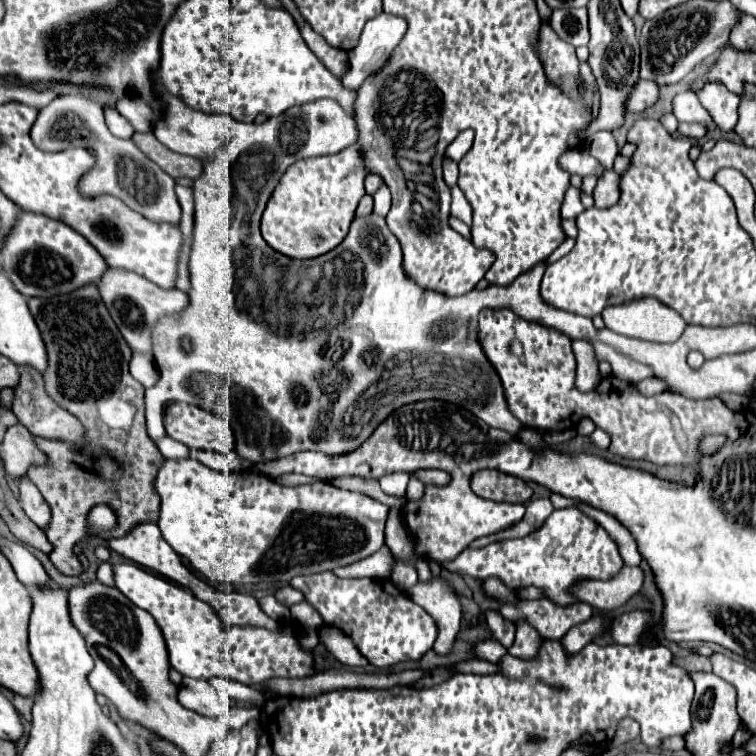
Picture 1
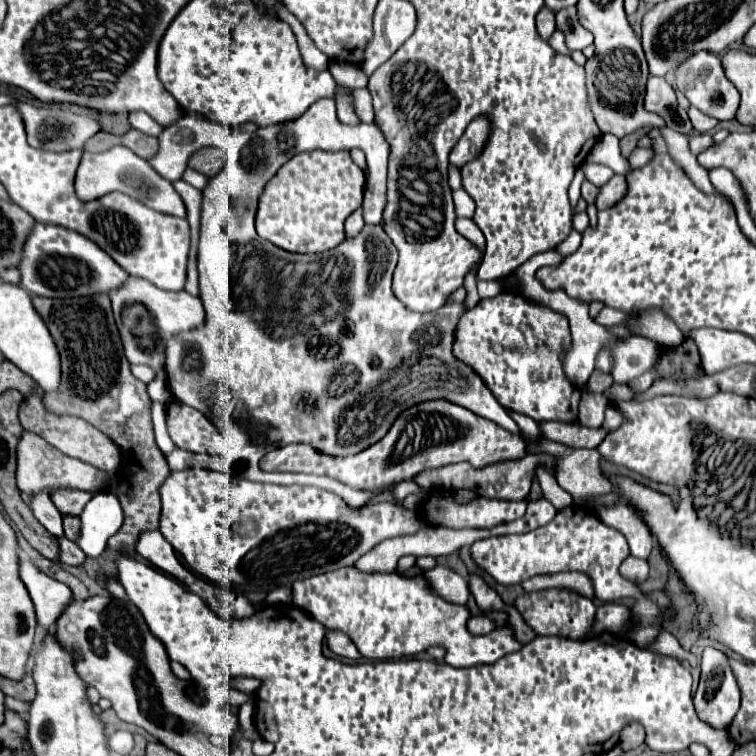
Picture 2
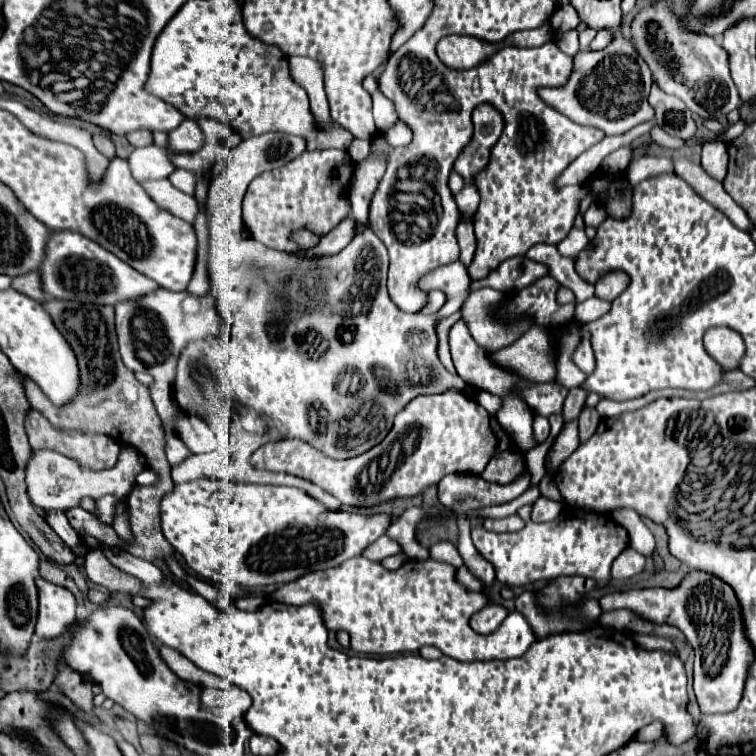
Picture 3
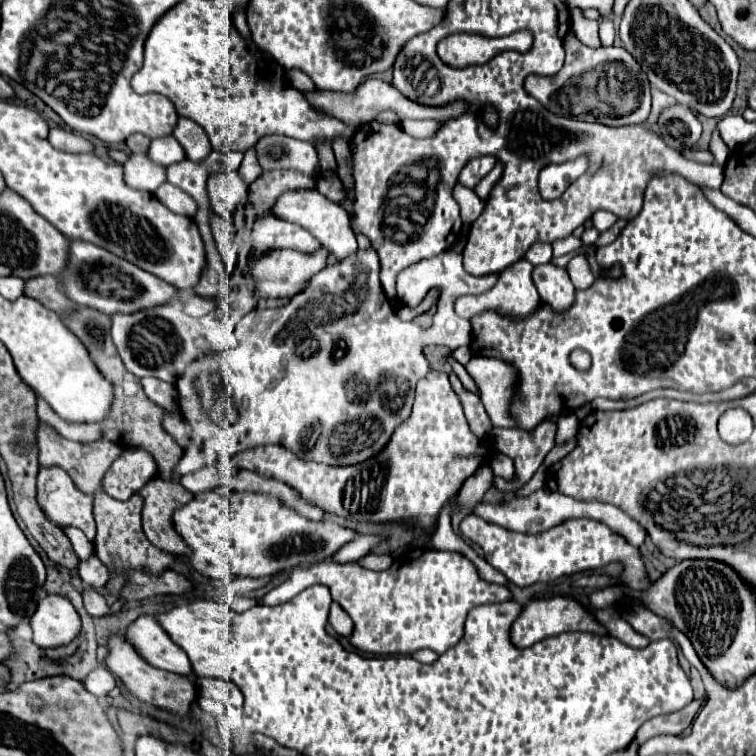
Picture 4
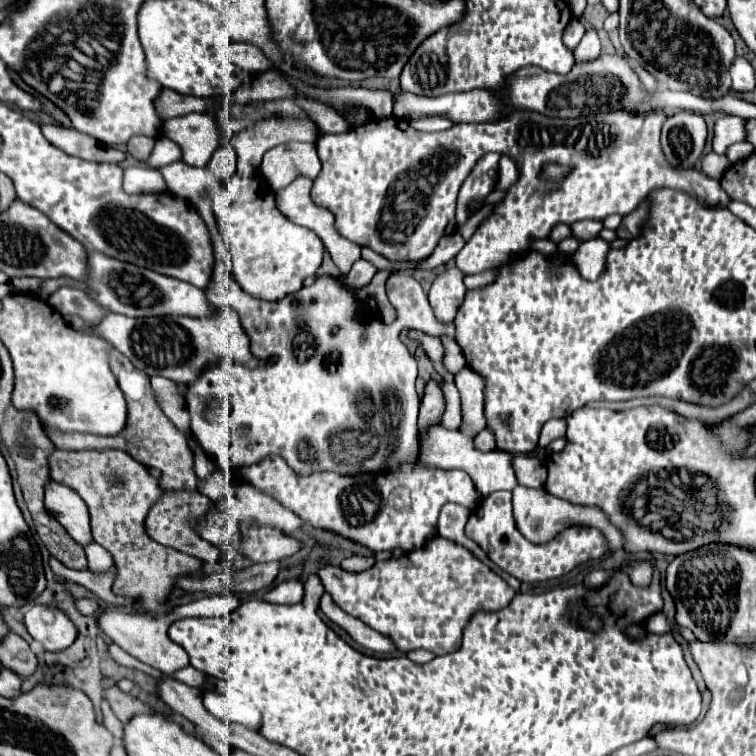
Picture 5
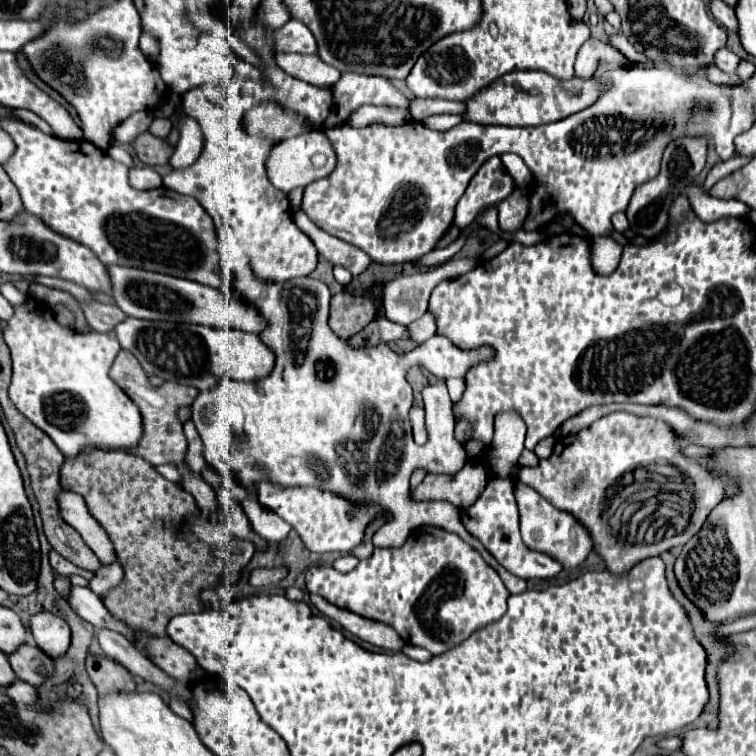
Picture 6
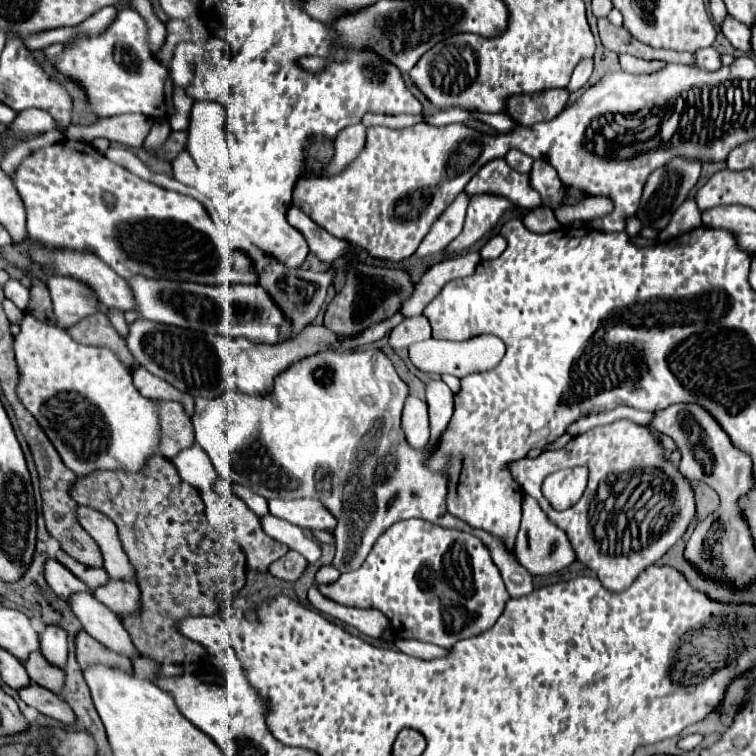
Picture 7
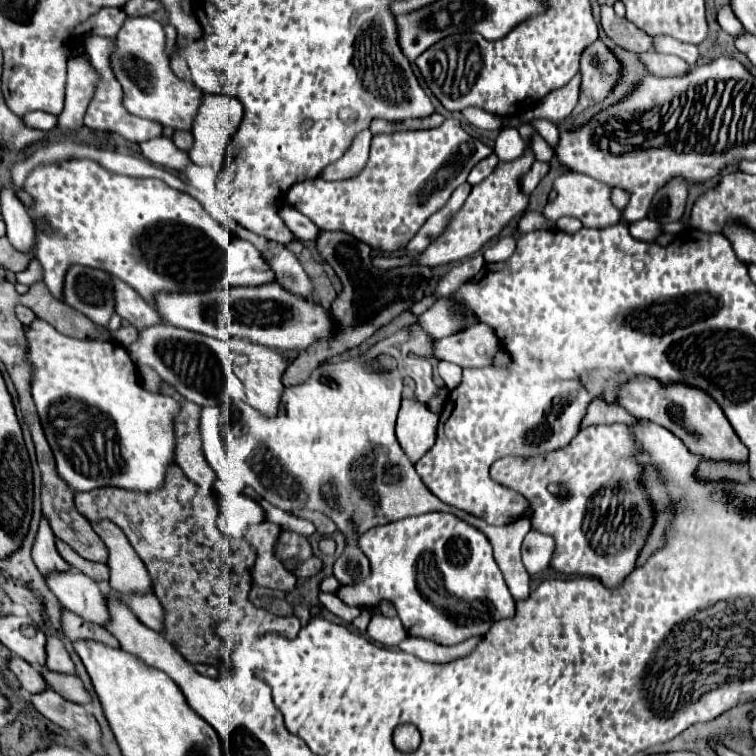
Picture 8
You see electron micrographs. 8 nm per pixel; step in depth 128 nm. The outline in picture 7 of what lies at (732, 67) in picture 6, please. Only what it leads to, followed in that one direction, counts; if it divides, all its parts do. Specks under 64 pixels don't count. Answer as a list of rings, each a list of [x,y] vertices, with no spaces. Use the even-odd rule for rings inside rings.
[[[704,48],[702,52],[696,52],[696,62],[700,68],[704,70],[718,70],[722,68],[722,62],[720,62],[720,52],[714,50],[714,48]]]

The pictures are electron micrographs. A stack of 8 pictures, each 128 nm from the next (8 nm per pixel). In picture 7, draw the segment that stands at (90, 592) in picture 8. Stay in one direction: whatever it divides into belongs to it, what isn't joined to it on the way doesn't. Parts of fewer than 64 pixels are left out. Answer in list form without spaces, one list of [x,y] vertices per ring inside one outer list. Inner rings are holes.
[[[74,594],[70,608],[92,638],[100,640],[100,644],[104,644],[108,650],[132,660],[132,652],[136,652],[136,648],[120,618],[112,610],[100,604],[92,594]]]

